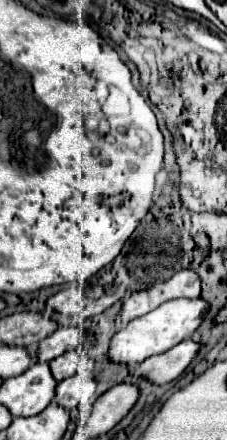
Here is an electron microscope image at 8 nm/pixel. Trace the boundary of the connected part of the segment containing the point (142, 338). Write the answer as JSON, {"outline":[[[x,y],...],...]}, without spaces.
{"outline":[[[177,298],[177,300],[165,302],[159,308],[155,308],[153,312],[149,312],[137,320],[131,320],[125,328],[115,332],[115,336],[109,340],[107,358],[115,364],[133,366],[133,364],[141,364],[149,356],[157,356],[159,352],[169,350],[175,344],[179,344],[181,340],[191,338],[191,334],[203,322],[207,308],[209,308],[209,304],[201,298],[195,298],[195,300]]]}

